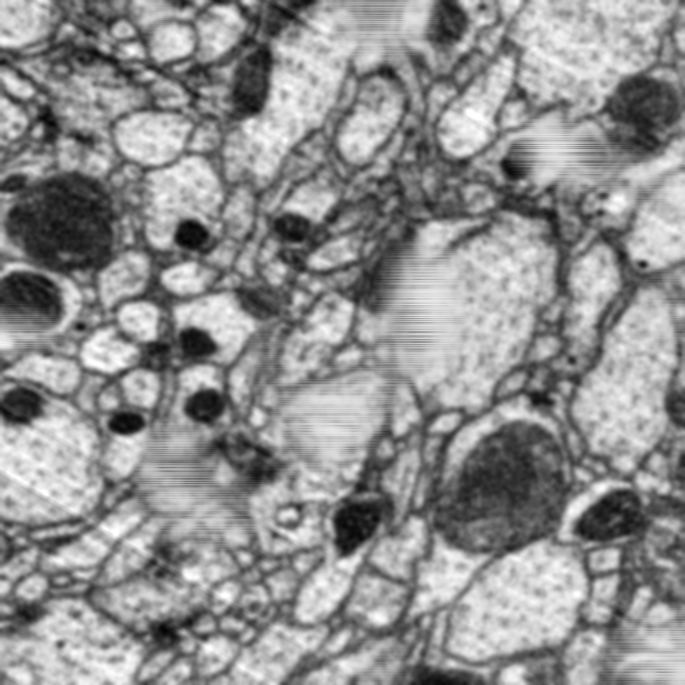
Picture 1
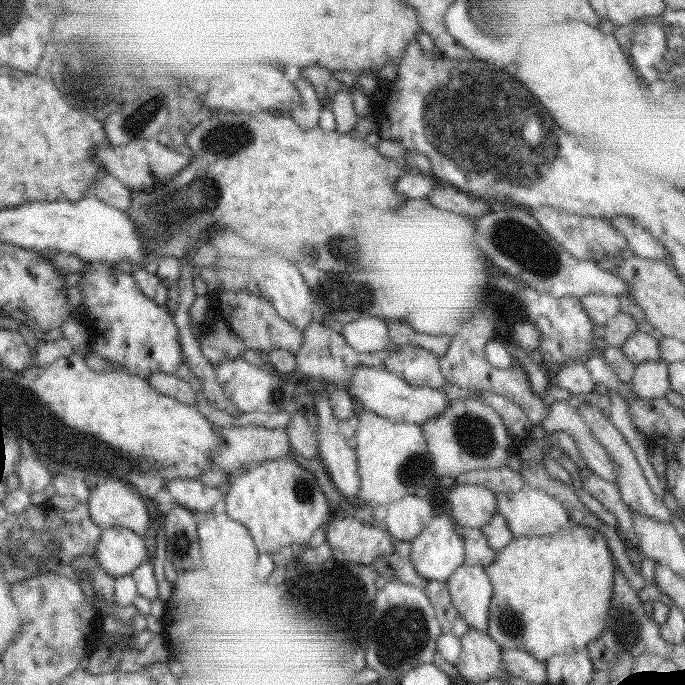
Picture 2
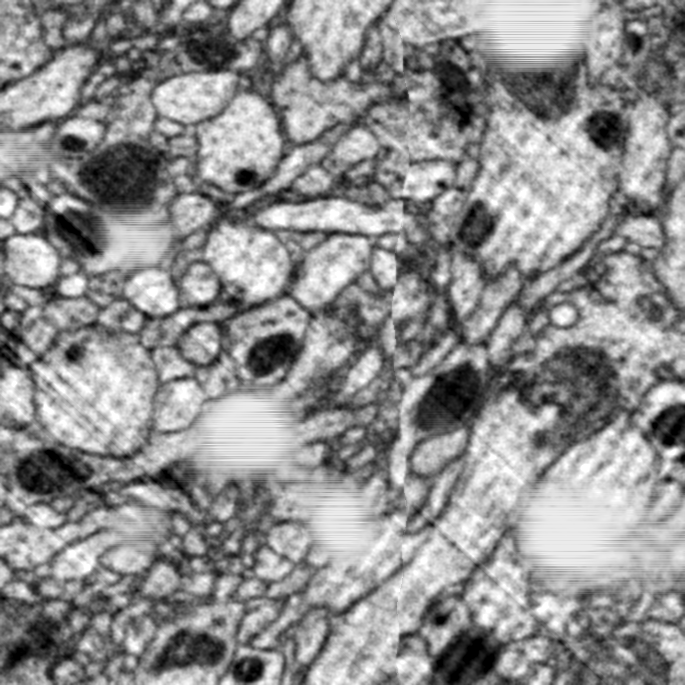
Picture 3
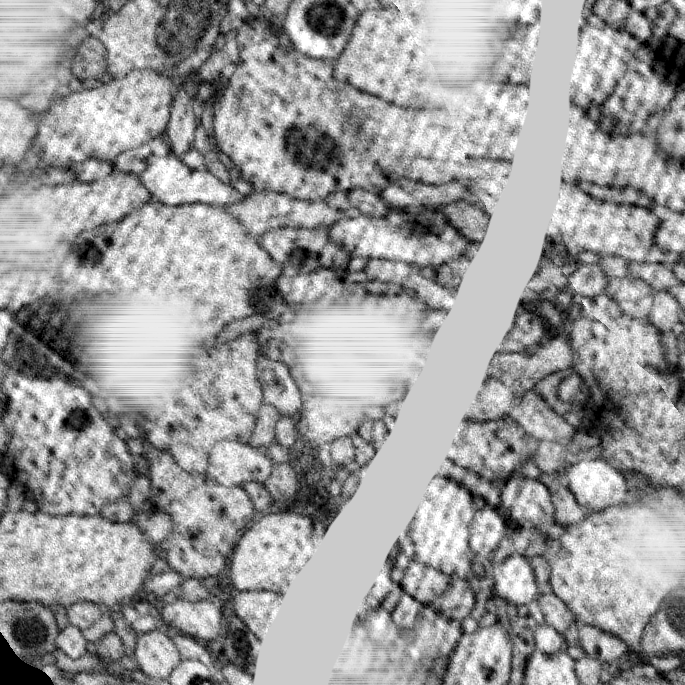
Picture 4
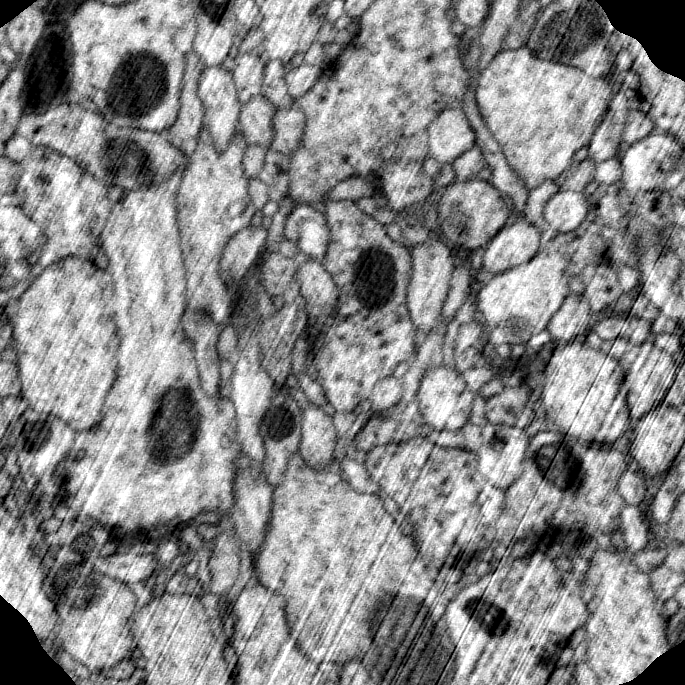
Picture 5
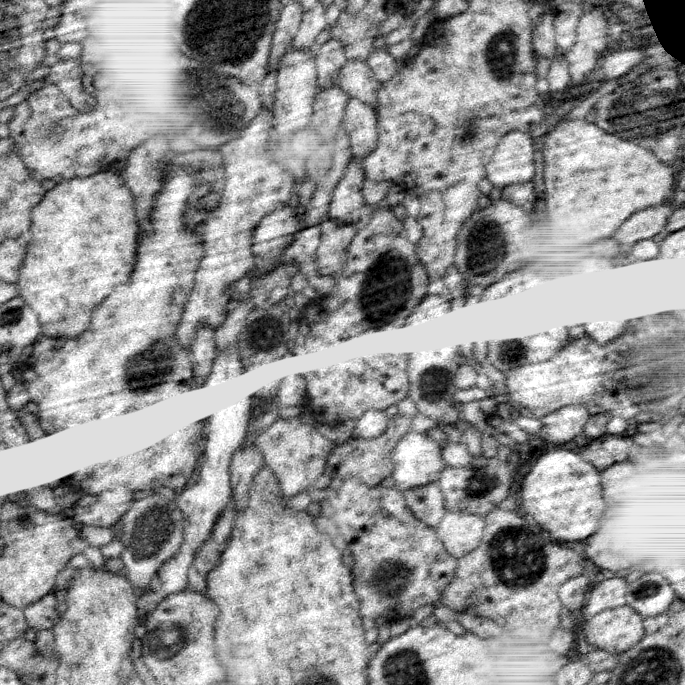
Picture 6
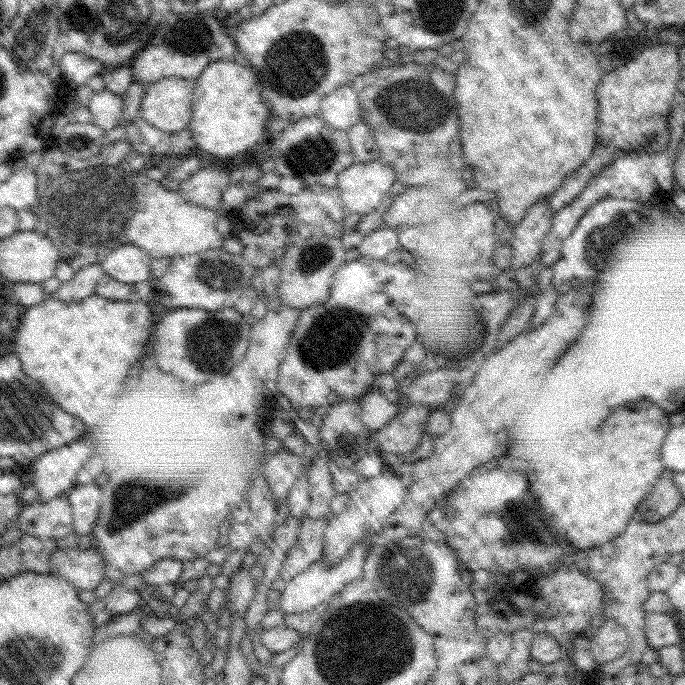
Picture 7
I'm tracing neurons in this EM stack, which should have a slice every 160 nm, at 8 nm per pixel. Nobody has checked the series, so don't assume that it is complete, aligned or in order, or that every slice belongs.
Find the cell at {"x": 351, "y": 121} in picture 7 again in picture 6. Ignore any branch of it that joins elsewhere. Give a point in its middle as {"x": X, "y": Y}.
{"x": 459, "y": 532}

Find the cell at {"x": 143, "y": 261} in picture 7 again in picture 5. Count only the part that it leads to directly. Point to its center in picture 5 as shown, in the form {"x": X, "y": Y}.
{"x": 565, "y": 212}

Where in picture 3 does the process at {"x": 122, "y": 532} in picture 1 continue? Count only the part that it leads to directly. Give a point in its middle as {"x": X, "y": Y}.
{"x": 75, "y": 562}

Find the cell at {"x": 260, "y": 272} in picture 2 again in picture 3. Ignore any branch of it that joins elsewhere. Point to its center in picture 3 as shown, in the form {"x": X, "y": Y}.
{"x": 423, "y": 182}

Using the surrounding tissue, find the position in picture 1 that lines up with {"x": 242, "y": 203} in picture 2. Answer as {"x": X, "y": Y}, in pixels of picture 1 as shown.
{"x": 486, "y": 227}

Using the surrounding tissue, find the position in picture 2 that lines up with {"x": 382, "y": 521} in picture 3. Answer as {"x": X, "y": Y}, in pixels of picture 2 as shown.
{"x": 608, "y": 286}

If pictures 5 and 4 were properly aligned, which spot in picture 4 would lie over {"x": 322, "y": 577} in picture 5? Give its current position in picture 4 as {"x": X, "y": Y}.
{"x": 134, "y": 273}

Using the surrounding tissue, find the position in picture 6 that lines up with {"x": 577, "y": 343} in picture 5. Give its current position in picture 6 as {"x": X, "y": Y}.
{"x": 571, "y": 440}

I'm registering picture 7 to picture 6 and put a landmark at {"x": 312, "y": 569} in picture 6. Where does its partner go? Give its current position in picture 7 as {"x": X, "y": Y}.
{"x": 486, "y": 150}

